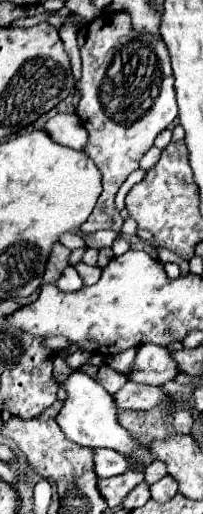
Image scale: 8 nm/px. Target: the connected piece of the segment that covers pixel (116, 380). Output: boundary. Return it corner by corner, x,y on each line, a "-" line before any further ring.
100,364
100,366
82,366
82,370
94,378
96,382
100,382
108,394
116,394
124,384
126,384
126,376
116,372
114,368
110,368
108,364

